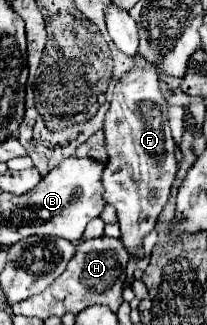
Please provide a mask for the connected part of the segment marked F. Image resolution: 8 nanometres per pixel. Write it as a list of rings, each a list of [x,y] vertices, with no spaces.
[[[136,53],[134,59],[138,59],[134,67],[118,79],[104,119],[106,149],[110,159],[102,173],[106,203],[118,211],[122,243],[128,253],[136,253],[144,235],[154,229],[158,215],[170,199],[172,181],[178,171],[178,161],[174,157],[176,143],[168,127],[168,103],[160,91],[158,69],[140,53]]]

